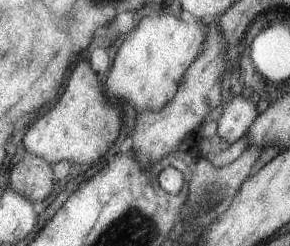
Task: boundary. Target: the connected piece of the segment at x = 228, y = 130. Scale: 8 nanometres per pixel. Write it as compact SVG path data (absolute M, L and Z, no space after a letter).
M240 95L232 97L222 107L221 116L216 120L216 133L221 144L232 144L248 132L248 127L258 116L255 98L244 99Z

